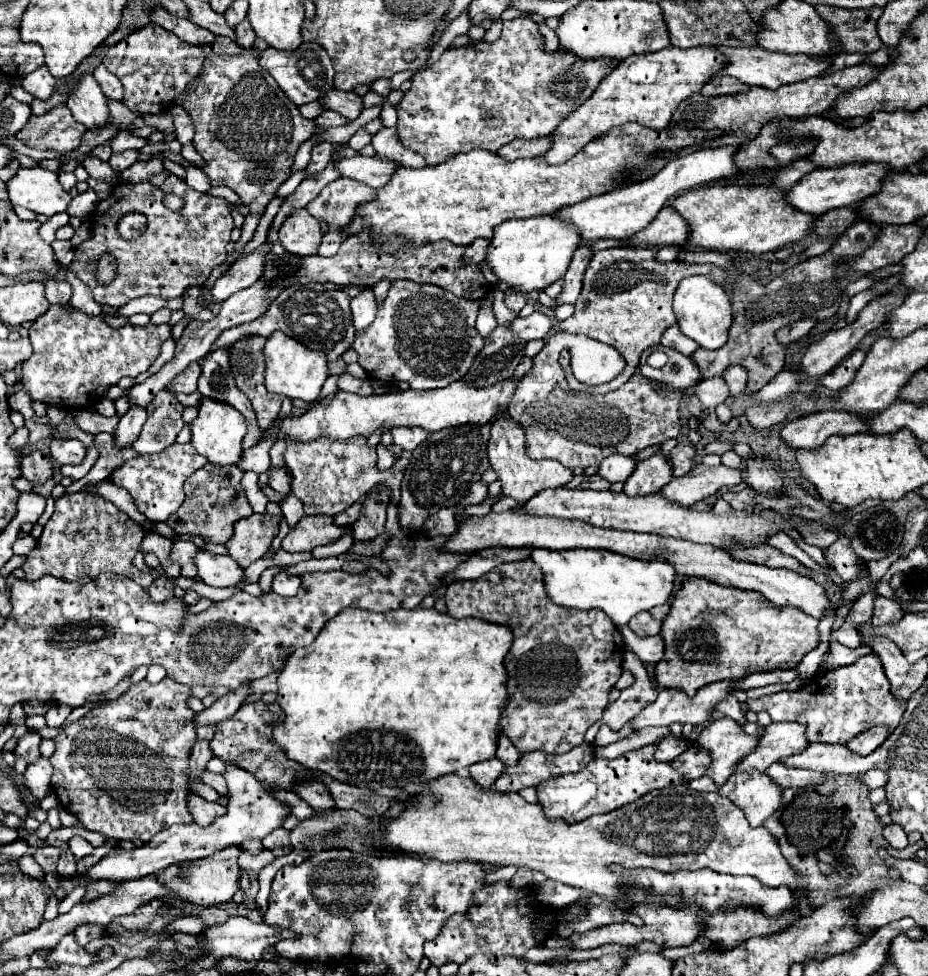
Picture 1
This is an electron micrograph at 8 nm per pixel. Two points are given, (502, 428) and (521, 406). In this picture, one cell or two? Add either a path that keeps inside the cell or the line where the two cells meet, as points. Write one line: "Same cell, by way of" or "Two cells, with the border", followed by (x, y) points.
Two cells, with the border (509, 415), (511, 419), (517, 420), (525, 428), (527, 434), (527, 453), (533, 459), (554, 459), (561, 462), (564, 466), (573, 469)

